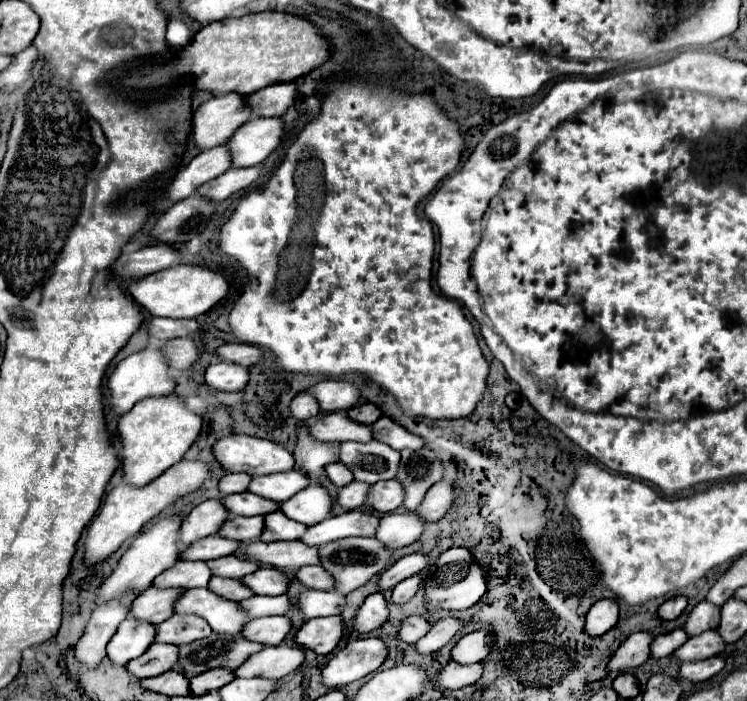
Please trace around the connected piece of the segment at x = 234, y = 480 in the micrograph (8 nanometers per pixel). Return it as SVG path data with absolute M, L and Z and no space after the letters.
M227 473L219 479L219 491L223 495L229 495L229 493L243 493L247 491L247 485L249 485L251 477L247 473Z

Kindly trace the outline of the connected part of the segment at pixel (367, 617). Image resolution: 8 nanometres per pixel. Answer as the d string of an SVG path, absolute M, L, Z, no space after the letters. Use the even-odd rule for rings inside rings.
M373 593L365 599L365 603L355 613L353 629L357 633L369 633L369 631L381 627L383 621L387 619L387 615L389 615L389 609L387 609L387 601L385 601L383 593Z

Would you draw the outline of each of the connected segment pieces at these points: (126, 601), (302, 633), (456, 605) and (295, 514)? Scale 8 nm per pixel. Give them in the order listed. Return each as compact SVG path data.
M129 593L129 597L117 597L117 601L109 601L91 613L83 637L73 647L75 659L79 663L93 669L103 661L105 645L117 631L119 623L129 615L129 605L135 597L135 593Z
M319 617L309 619L295 633L295 643L303 649L311 649L319 655L331 653L343 635L341 617Z
M453 547L443 551L435 561L431 579L427 577L425 581L425 601L435 611L461 611L473 607L483 597L485 589L487 589L487 581L481 565L471 559L465 547Z
M309 485L295 493L291 499L281 503L281 511L303 525L313 525L317 521L323 521L331 511L331 499L327 495L327 489L321 485Z

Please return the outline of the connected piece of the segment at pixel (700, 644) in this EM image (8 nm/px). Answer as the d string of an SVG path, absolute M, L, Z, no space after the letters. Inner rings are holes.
M707 631L707 633L701 633L701 635L697 635L697 637L689 637L689 639L673 653L673 657L677 657L679 663L699 661L699 659L703 659L703 657L719 655L723 649L725 649L725 641L721 641L719 633Z

